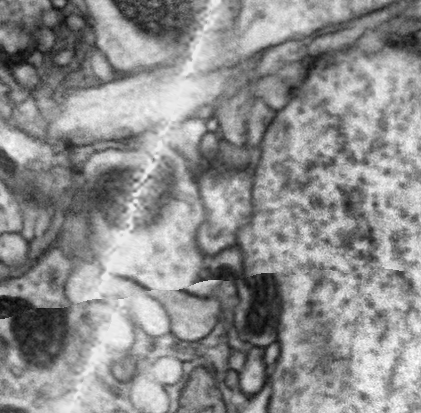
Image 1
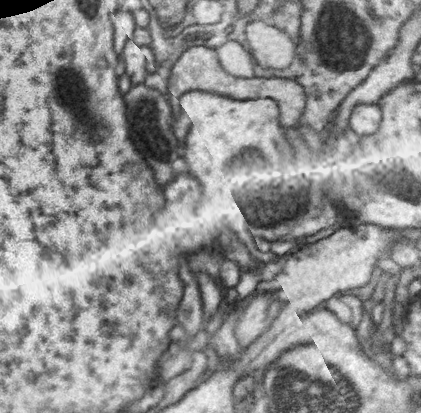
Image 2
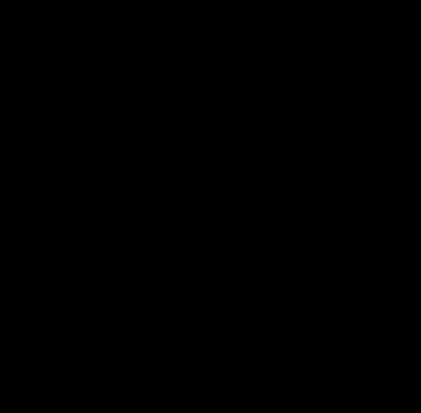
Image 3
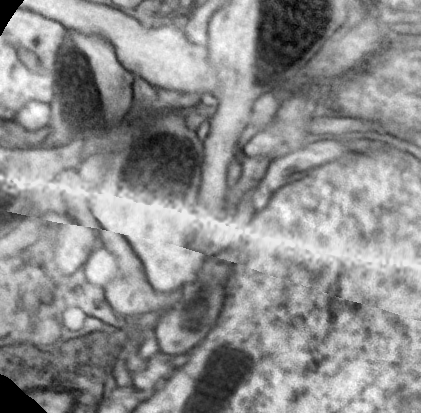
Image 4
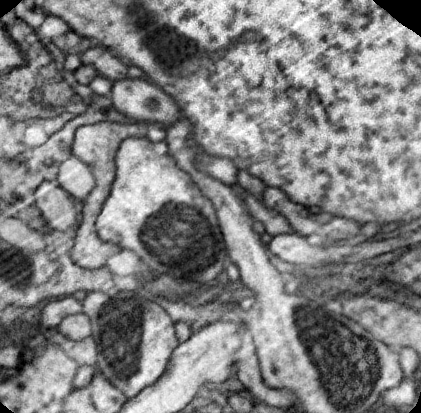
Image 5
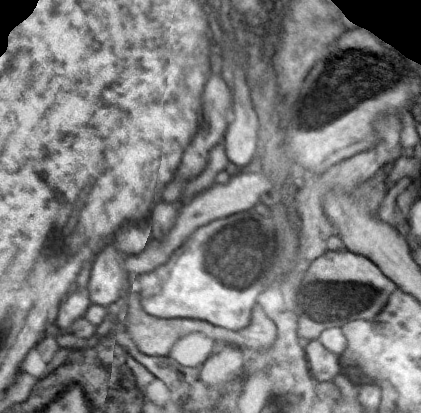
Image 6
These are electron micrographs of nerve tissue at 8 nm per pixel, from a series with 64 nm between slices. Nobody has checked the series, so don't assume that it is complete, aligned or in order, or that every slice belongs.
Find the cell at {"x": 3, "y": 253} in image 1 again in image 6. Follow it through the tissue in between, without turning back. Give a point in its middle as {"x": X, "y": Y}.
{"x": 333, "y": 339}

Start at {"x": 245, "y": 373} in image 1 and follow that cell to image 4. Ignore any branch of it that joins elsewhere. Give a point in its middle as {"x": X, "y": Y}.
{"x": 158, "y": 367}

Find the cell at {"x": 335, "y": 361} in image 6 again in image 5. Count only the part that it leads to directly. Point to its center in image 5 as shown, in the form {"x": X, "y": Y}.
{"x": 53, "y": 312}

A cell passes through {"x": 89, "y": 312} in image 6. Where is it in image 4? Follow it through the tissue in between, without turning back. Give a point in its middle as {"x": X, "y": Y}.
{"x": 150, "y": 348}

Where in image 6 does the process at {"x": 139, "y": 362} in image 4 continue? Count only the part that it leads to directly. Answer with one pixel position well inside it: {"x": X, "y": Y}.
{"x": 82, "y": 329}

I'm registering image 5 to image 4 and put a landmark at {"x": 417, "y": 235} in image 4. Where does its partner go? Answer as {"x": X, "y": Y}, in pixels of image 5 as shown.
{"x": 420, "y": 126}

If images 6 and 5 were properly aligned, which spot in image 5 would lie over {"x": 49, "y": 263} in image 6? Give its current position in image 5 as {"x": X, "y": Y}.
{"x": 153, "y": 38}

